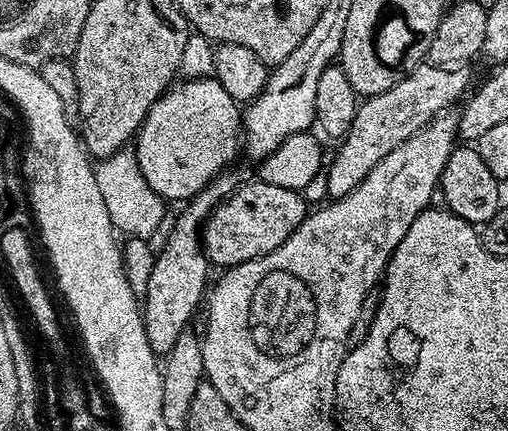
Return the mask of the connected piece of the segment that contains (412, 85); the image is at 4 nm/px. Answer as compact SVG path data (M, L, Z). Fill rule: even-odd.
M422 63L411 69L405 77L400 78L394 87L382 91L378 95L361 100L356 106L354 123L350 131L339 142L340 150L332 157L328 165L328 174L324 177L324 185L328 188L328 197L335 199L350 195L394 147L406 143L410 135L427 127L430 122L441 116L468 89L468 72L464 67L443 69Z

